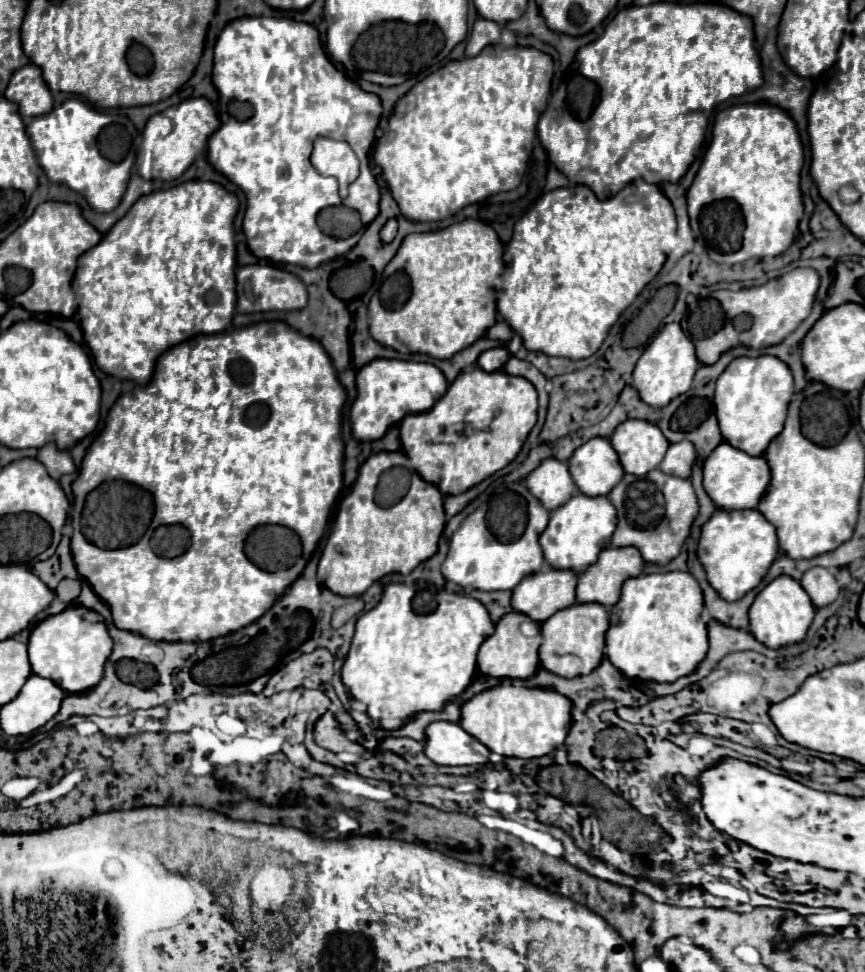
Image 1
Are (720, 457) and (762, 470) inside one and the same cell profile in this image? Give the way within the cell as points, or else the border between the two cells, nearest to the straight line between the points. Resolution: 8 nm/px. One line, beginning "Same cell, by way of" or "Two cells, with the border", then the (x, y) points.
Same cell, by way of (754, 467)

